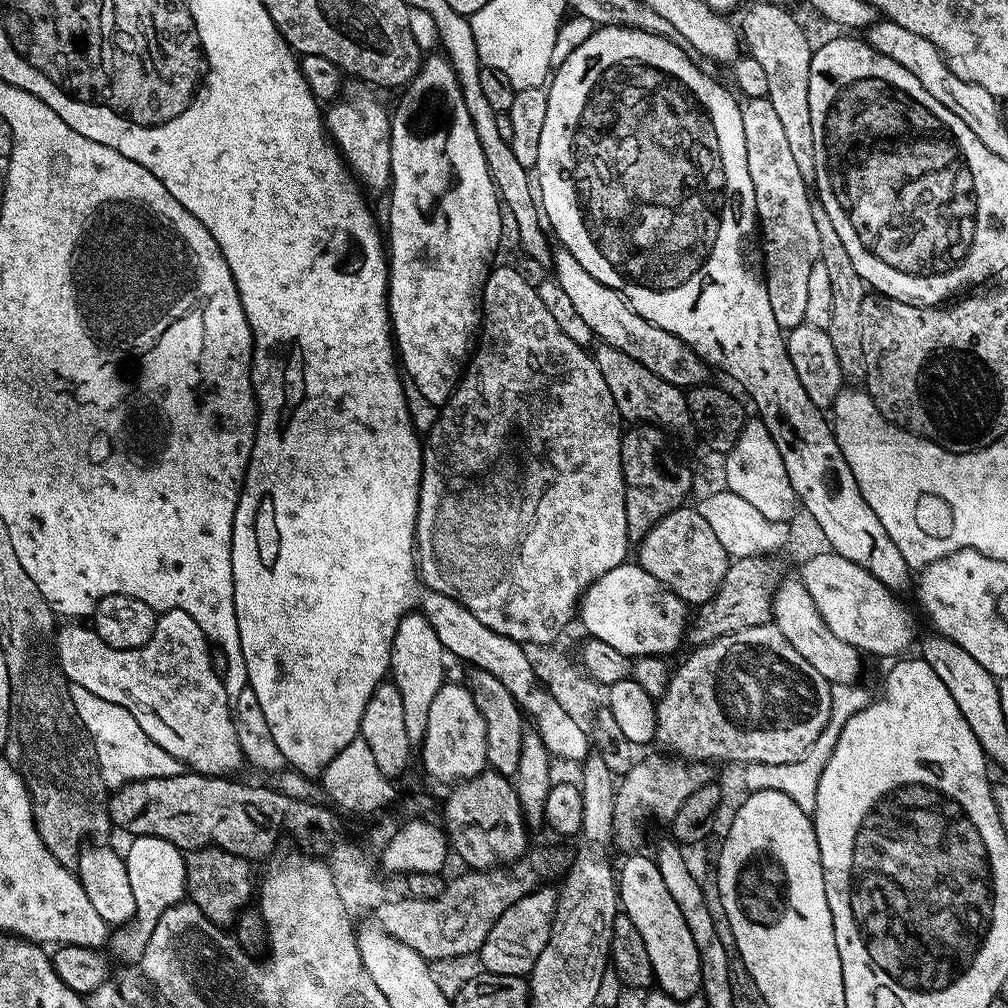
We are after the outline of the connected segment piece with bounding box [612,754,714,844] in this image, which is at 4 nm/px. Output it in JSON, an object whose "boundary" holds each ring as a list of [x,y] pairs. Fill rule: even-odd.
{"boundary":[[[664,754],[668,756],[648,756],[645,760],[637,759],[635,763],[623,773],[616,790],[616,801],[614,802],[614,816],[612,818],[612,830],[617,841],[620,840],[624,844],[632,844],[640,836],[640,827],[644,824],[644,819],[647,816],[657,816],[658,819],[664,822],[671,821],[672,816],[679,809],[686,798],[690,797],[694,791],[698,790],[704,784],[711,784],[714,780],[713,765],[708,762],[698,760],[686,760],[677,758],[672,754]]]}

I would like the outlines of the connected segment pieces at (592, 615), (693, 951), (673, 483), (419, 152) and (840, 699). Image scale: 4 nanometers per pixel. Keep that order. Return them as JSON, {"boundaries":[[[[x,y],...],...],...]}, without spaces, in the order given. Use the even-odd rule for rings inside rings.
{"boundaries":[[[[625,562],[614,566],[614,570],[606,570],[594,581],[580,597],[578,620],[584,623],[587,635],[594,640],[606,642],[606,646],[614,646],[622,654],[635,658],[638,656],[667,657],[683,641],[690,623],[690,608],[678,594],[674,594],[665,584],[658,582],[654,574],[646,574],[639,562]]],[[[651,855],[632,856],[621,868],[619,865],[618,904],[623,915],[628,916],[634,926],[638,926],[638,934],[642,934],[646,942],[659,991],[676,1000],[688,1000],[697,995],[701,991],[698,946],[694,946],[694,934],[690,934],[690,926],[686,926],[682,910],[678,910],[674,898],[670,898],[662,870],[658,870]]],[[[637,423],[620,438],[624,493],[626,494],[626,522],[628,535],[638,542],[666,514],[681,507],[692,491],[693,469],[684,465],[672,453],[665,429],[650,424]]],[[[428,54],[423,57],[416,76],[403,89],[400,101],[396,104],[396,112],[391,113],[392,137],[390,138],[390,170],[392,171],[392,201],[388,204],[388,232],[386,228],[386,255],[388,257],[388,319],[392,321],[392,338],[398,353],[402,372],[416,389],[415,395],[426,398],[426,402],[442,406],[451,398],[453,390],[460,382],[464,369],[478,340],[482,323],[482,301],[484,283],[488,273],[494,267],[492,259],[500,248],[500,239],[504,236],[505,213],[502,211],[500,195],[496,193],[494,182],[490,178],[490,170],[486,166],[486,154],[482,154],[482,146],[478,142],[478,134],[474,134],[474,122],[470,122],[470,114],[466,111],[466,102],[462,102],[462,90],[458,78],[454,74],[452,64],[443,54]]],[[[859,683],[832,685],[832,701],[830,702],[830,718],[826,726],[822,726],[822,734],[814,738],[814,746],[806,750],[806,754],[798,762],[793,764],[748,764],[746,767],[746,786],[749,792],[758,790],[782,790],[784,794],[790,794],[798,806],[809,814],[815,813],[816,799],[818,798],[818,778],[830,762],[830,754],[834,754],[834,746],[838,746],[838,738],[842,734],[842,726],[850,722],[850,718],[862,710],[869,703],[870,695],[864,688],[859,688]]]]}

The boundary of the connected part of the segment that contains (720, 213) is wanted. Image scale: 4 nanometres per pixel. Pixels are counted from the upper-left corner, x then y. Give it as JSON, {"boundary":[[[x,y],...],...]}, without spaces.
{"boundary":[[[606,25],[593,30],[590,38],[586,38],[586,42],[582,42],[582,46],[578,46],[578,50],[574,50],[570,58],[566,58],[566,62],[562,62],[562,66],[551,73],[550,83],[546,88],[548,94],[546,122],[542,122],[542,138],[538,141],[538,162],[534,169],[534,184],[538,189],[538,203],[542,209],[543,219],[548,219],[549,226],[564,243],[561,244],[563,251],[574,254],[574,258],[578,258],[578,263],[589,274],[594,274],[598,282],[610,286],[616,292],[622,292],[629,306],[638,314],[642,314],[642,318],[682,338],[682,342],[689,344],[704,359],[709,369],[716,371],[717,368],[718,371],[725,372],[730,379],[737,380],[748,391],[749,398],[756,403],[756,408],[760,411],[757,412],[758,419],[768,428],[773,445],[782,456],[786,475],[799,501],[799,507],[814,514],[814,519],[822,526],[832,551],[837,552],[842,558],[850,558],[850,562],[858,562],[862,570],[870,570],[870,574],[874,574],[874,578],[878,578],[878,582],[882,582],[882,586],[886,586],[891,592],[904,594],[908,583],[910,588],[914,580],[906,558],[902,558],[902,550],[898,550],[890,534],[886,534],[886,526],[878,522],[878,514],[874,514],[866,498],[862,498],[862,490],[858,490],[858,482],[854,482],[854,470],[850,470],[850,462],[846,462],[836,441],[833,425],[821,408],[810,402],[810,394],[806,394],[798,378],[798,370],[794,370],[794,362],[790,362],[785,333],[774,318],[774,310],[770,306],[770,294],[764,281],[764,261],[762,244],[758,239],[754,182],[746,166],[746,134],[742,134],[740,113],[742,104],[718,81],[719,79],[704,73],[699,63],[685,49],[658,34],[647,33],[642,29],[624,28],[622,25]]]}

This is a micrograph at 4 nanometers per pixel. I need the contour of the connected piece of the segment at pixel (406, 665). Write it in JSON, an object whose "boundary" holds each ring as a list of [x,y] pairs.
{"boundary":[[[409,612],[397,619],[396,633],[392,639],[390,680],[398,686],[398,694],[402,696],[402,718],[406,718],[406,734],[414,742],[423,741],[430,702],[434,702],[434,694],[438,694],[446,682],[444,658],[446,651],[442,642],[420,612]]]}

